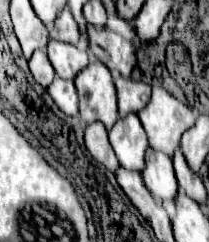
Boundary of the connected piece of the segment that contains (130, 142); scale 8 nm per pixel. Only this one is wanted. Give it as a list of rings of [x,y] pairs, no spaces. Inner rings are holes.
[[[130,114],[128,118],[122,118],[112,126],[110,144],[122,168],[136,172],[142,172],[146,168],[144,156],[148,148],[148,138],[136,114]]]

